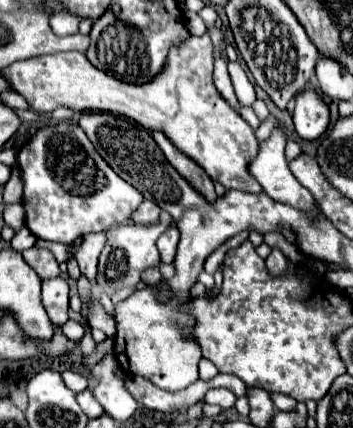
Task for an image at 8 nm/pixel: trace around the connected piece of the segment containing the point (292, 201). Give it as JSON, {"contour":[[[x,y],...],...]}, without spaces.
{"contour":[[[276,127],[266,141],[260,141],[260,151],[250,163],[250,173],[264,187],[264,193],[274,201],[302,211],[312,211],[316,207],[314,197],[298,183],[298,179],[294,179],[292,171],[288,169],[284,153],[286,141],[288,137],[280,127]]]}

